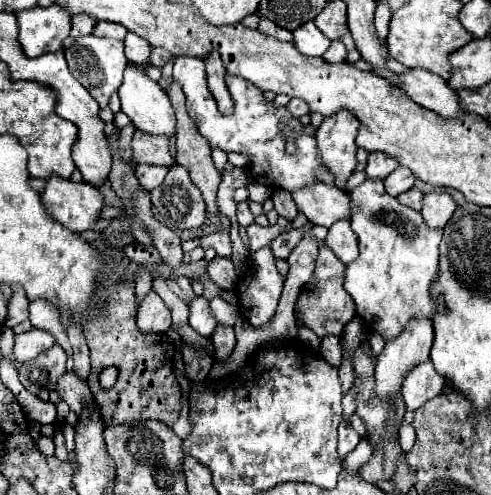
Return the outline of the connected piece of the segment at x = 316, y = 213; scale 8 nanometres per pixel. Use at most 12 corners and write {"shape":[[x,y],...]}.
{"shape":[[326,183],[292,197],[314,225],[352,215],[350,195]]}

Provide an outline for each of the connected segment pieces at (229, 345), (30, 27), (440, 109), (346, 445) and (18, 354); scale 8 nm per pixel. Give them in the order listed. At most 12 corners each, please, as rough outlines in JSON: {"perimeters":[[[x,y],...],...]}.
{"perimeters":[[[216,327],[214,359],[224,361],[236,343],[232,327]],[[60,5],[16,13],[28,57],[54,53],[70,35]],[[424,69],[400,75],[412,101],[456,119],[458,93]],[[350,423],[338,427],[340,461],[356,449],[360,435]],[[44,329],[16,335],[18,363],[36,359],[56,343]]]}

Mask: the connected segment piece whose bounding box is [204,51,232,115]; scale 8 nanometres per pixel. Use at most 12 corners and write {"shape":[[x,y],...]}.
{"shape":[[218,51],[208,53],[208,89],[224,115],[232,97],[224,81],[226,69]]}

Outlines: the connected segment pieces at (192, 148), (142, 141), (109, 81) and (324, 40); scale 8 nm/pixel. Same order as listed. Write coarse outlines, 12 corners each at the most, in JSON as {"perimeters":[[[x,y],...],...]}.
{"perimeters":[[[176,81],[166,93],[176,111],[176,161],[184,161],[216,219],[216,171],[210,145],[184,107]],[[144,135],[132,137],[132,159],[136,165],[166,165],[170,141]],[[94,35],[66,49],[72,75],[100,107],[128,65],[122,41]],[[314,21],[294,31],[294,47],[306,57],[322,57],[332,41]]]}

